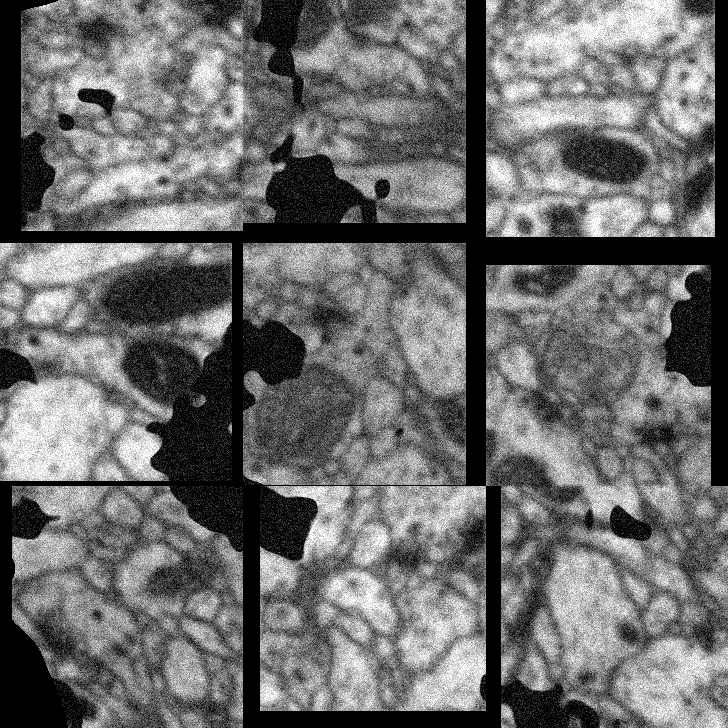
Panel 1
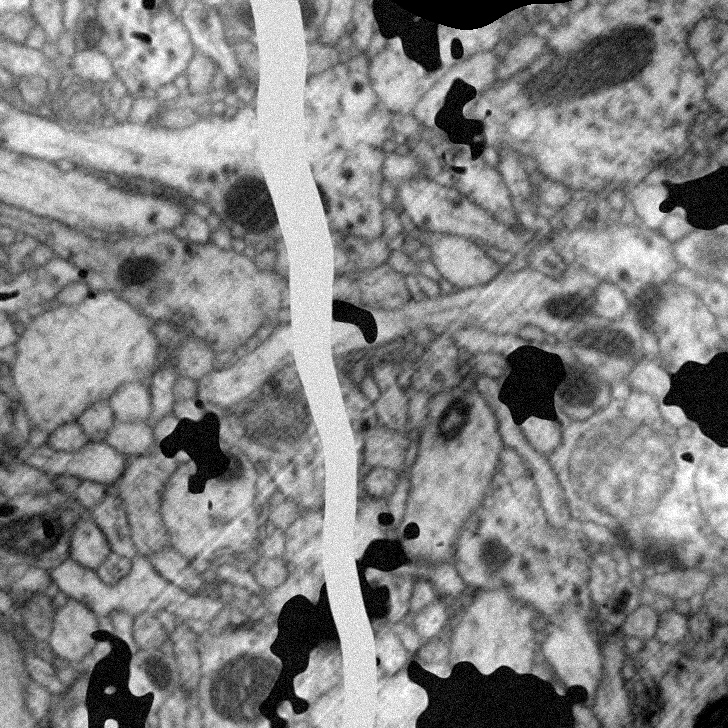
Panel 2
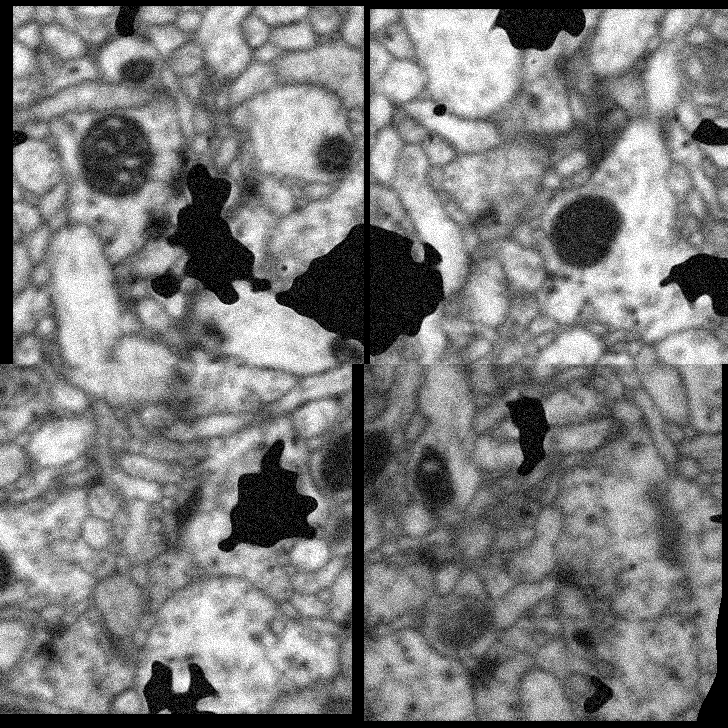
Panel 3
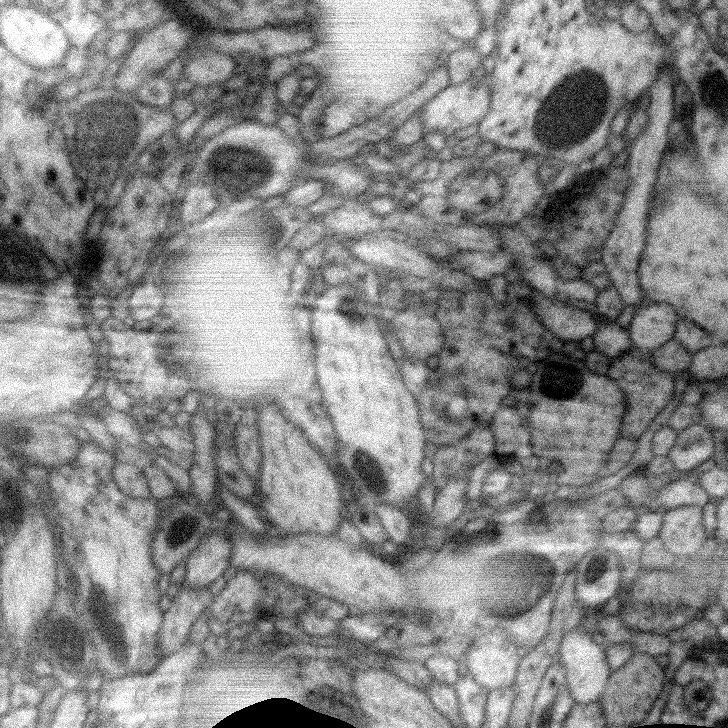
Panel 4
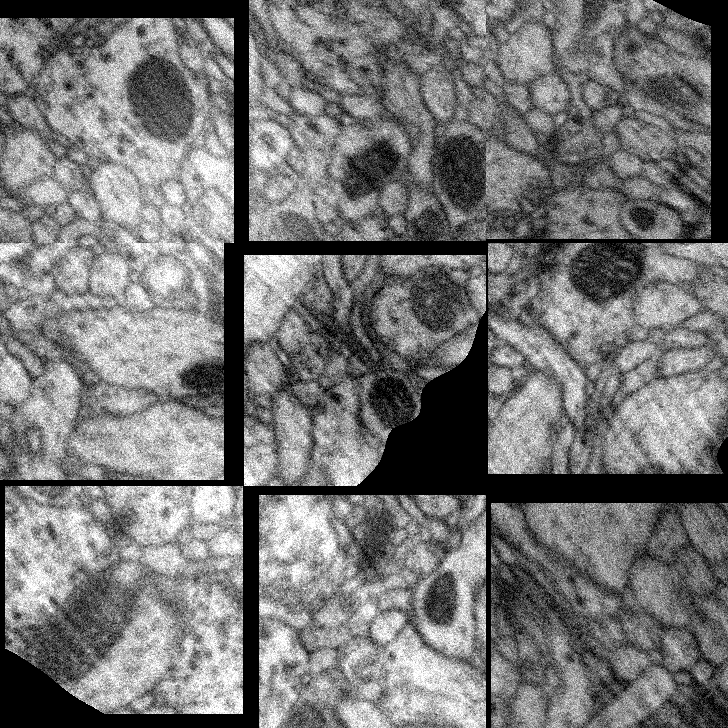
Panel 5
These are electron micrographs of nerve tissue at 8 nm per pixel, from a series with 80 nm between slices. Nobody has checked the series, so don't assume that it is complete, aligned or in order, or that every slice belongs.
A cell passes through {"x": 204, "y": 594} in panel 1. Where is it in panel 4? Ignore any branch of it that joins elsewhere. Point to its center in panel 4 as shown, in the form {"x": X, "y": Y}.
{"x": 692, "y": 448}

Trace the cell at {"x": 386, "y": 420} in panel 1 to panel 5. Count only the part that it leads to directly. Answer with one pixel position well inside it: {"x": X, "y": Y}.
{"x": 110, "y": 275}

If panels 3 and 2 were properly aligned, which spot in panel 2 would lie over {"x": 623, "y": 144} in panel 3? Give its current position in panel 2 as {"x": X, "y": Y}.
{"x": 165, "y": 178}

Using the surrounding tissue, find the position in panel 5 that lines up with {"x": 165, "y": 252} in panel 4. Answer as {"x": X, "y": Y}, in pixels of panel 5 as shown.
{"x": 407, "y": 233}

